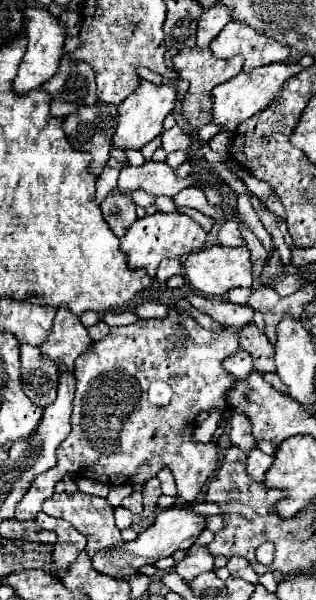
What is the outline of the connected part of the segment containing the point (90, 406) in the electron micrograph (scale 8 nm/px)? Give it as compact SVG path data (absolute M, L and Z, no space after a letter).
M168 307L166 319L140 319L128 327L112 327L108 337L94 341L76 359L76 397L72 411L72 431L58 447L58 465L32 481L28 493L16 505L16 519L28 521L36 519L42 511L42 503L54 495L54 485L66 475L76 473L80 477L104 481L104 483L146 483L156 477L162 467L170 467L174 475L178 499L192 503L204 489L206 481L214 475L218 467L220 449L216 445L202 445L192 441L192 431L196 427L194 417L200 412L228 413L228 393L236 385L236 377L224 369L224 359L238 353L240 339L238 333L230 329L206 331L186 313L178 313Z

